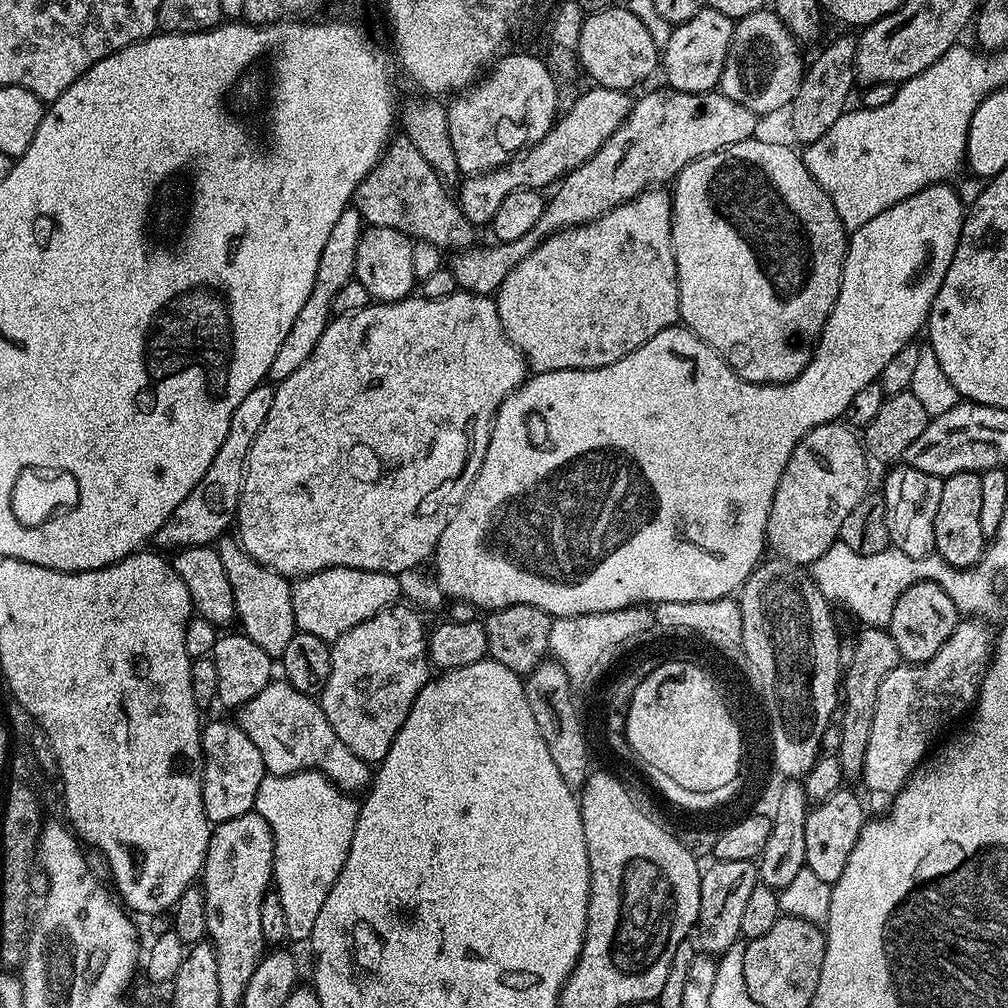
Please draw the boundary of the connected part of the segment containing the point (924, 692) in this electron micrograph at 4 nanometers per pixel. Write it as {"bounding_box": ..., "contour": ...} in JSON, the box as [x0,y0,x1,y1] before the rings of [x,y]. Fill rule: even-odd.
{"bounding_box":[862,618,994,798],"contour":[[[980,618],[961,619],[934,658],[924,664],[904,662],[886,674],[882,686],[878,686],[874,726],[870,726],[870,742],[866,745],[862,783],[870,791],[885,798],[901,792],[904,783],[933,751],[932,743],[951,726],[952,720],[975,705],[980,677],[992,659],[994,647],[994,632],[984,624]]]}

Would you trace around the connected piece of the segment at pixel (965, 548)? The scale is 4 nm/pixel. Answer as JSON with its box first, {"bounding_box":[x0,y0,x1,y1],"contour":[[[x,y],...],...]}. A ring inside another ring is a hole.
{"bounding_box":[934,472,986,568],"contour":[[[959,472],[943,477],[938,518],[934,518],[935,555],[955,568],[972,568],[984,557],[986,539],[982,534],[982,476],[979,472]]]}

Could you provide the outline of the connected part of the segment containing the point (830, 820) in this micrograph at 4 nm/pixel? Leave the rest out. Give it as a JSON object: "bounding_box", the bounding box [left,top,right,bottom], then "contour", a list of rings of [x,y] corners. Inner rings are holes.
{"bounding_box":[804,786,866,884],"contour":[[[842,786],[830,798],[813,803],[808,810],[806,818],[806,850],[804,863],[807,868],[814,870],[814,875],[822,878],[822,882],[836,884],[838,878],[842,878],[842,870],[846,870],[846,862],[850,862],[850,850],[854,850],[854,842],[858,842],[858,834],[863,830],[866,823],[864,816],[864,804],[848,789]]]}

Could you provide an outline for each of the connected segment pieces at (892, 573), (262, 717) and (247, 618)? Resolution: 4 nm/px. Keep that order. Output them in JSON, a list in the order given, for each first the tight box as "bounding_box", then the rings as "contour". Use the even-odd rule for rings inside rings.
[{"bounding_box":[810,542,922,628],"contour":[[[837,542],[810,565],[810,575],[833,605],[849,608],[861,625],[883,628],[890,622],[898,598],[916,578],[912,576],[912,568],[922,568],[922,558],[910,558],[910,554],[902,554],[902,550],[891,546],[878,554],[859,556],[850,546]]]},{"bounding_box":[238,679,373,794],"contour":[[[273,679],[271,684],[254,694],[248,704],[238,709],[238,716],[240,728],[246,730],[250,742],[254,742],[258,754],[262,754],[265,773],[289,776],[315,770],[349,794],[363,793],[371,785],[373,769],[334,734],[334,726],[330,726],[319,703],[294,690],[287,680]]]},{"bounding_box":[218,543,298,658],"contour":[[[239,543],[223,544],[219,545],[218,551],[222,558],[222,566],[226,569],[226,578],[230,578],[230,586],[234,590],[234,606],[239,627],[244,635],[250,638],[250,642],[262,646],[262,650],[266,650],[266,654],[270,654],[273,658],[283,657],[286,645],[290,642],[290,638],[294,638],[294,634],[298,630],[294,618],[294,602],[291,601],[293,585],[290,583],[289,577],[262,566],[250,554],[246,554],[246,550],[241,548]]]}]

